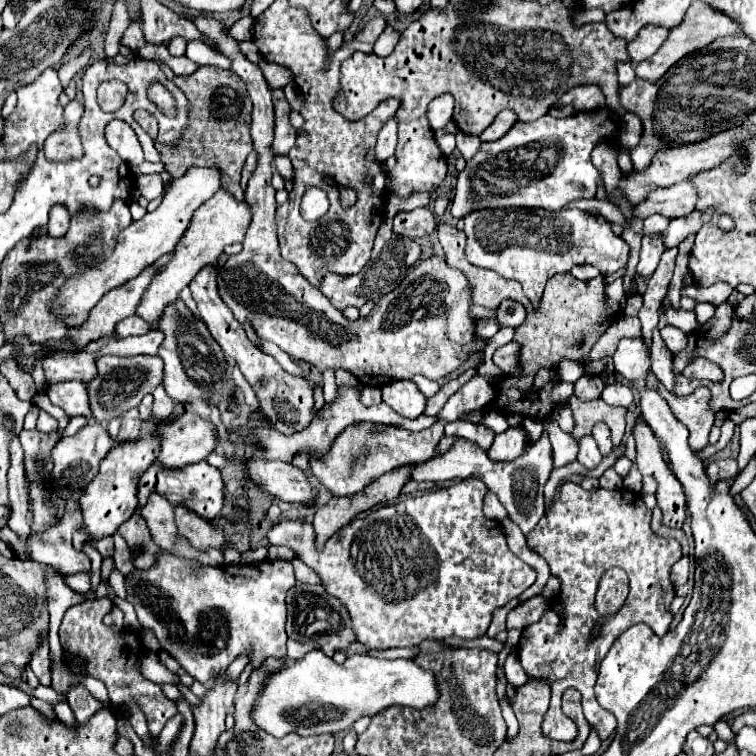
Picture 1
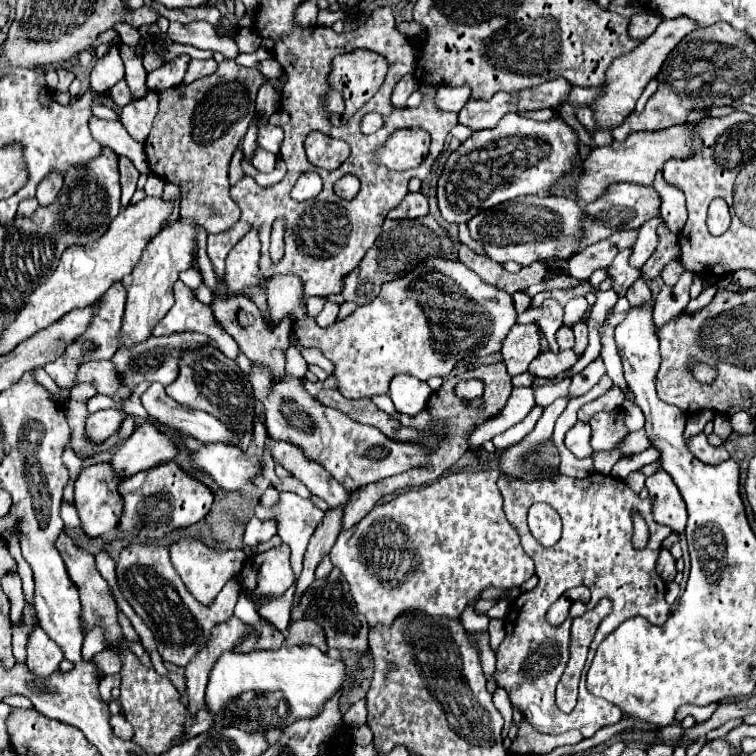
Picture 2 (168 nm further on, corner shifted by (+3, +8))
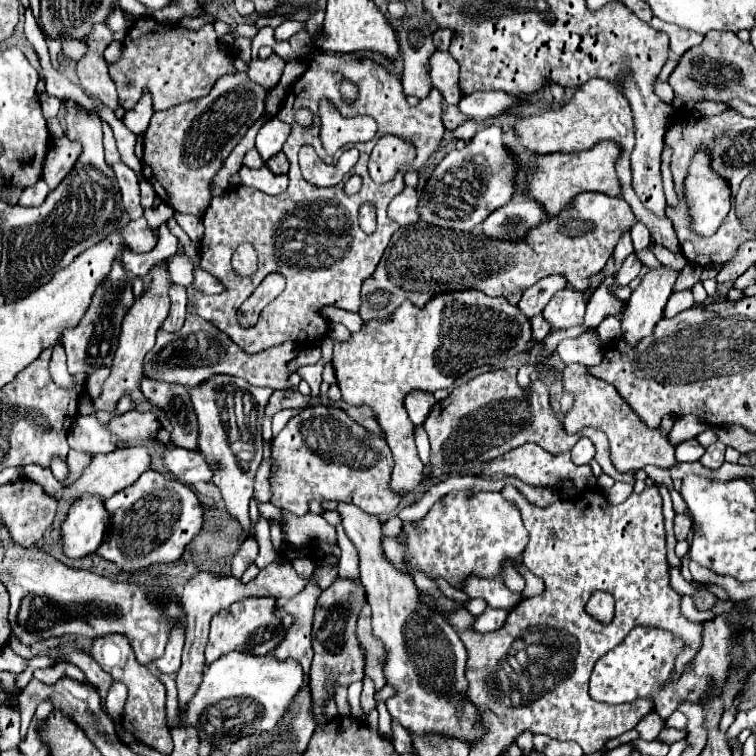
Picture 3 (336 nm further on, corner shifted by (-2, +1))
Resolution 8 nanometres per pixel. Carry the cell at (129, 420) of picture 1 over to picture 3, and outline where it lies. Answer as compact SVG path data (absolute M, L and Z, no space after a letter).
M70 449L66 463L68 463L68 469L70 469L70 477L72 477L72 479L68 477L68 485L76 481L76 477L78 477L78 475L84 471L86 463L88 463L92 457L94 457L92 453L84 453L84 451L76 451L76 449Z

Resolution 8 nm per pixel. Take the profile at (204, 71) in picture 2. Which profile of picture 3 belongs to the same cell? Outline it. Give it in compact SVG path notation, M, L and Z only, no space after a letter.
M138 19L124 39L122 57L108 65L110 77L118 89L120 105L124 109L134 107L144 87L152 93L154 111L162 111L208 95L222 75L234 71L232 53L220 51L216 41L218 35L214 33L212 23L198 31L190 31L180 25L164 25L152 19Z

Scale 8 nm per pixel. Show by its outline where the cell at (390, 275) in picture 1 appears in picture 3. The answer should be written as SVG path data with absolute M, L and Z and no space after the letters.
M582 193L574 199L574 205L570 209L560 211L550 221L546 221L540 227L536 227L534 231L530 231L528 241L520 243L520 245L506 243L506 241L498 243L496 239L488 239L488 237L484 237L480 227L466 233L466 231L450 231L450 229L434 227L426 221L406 225L406 227L400 227L392 235L374 275L364 281L362 307L358 313L364 321L386 319L406 297L414 305L422 307L436 293L466 289L466 287L484 291L490 297L506 297L510 303L516 305L528 287L532 287L538 279L552 275L552 273L564 275L568 279L568 283L574 285L574 289L588 291L592 277L612 257L612 251L618 245L622 233L630 231L636 223L640 223L640 219L632 213L632 207L622 197L610 197L610 195L602 195L602 193Z

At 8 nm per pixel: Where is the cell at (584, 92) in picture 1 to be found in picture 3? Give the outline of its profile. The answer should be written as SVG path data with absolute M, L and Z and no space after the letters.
M446 103L446 115L444 115L444 123L446 123L446 127L450 129L450 131L454 131L460 123L464 123L464 121L468 121L468 117L464 117L458 109L456 109L456 105L448 105Z

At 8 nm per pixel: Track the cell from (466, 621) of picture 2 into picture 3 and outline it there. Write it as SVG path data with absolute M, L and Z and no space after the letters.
M436 579L435 583L438 585L443 594L451 599L463 601L469 599L469 597L463 591L454 589L443 579Z

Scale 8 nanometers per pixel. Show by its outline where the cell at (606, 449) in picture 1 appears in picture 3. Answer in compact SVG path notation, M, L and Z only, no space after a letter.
M582 363L566 365L562 373L562 385L564 385L564 391L574 391L576 395L576 403L564 419L565 431L568 434L575 434L584 427L602 429L610 441L610 453L612 453L610 457L618 471L642 469L648 463L668 469L676 463L674 447L666 441L666 431L646 427L646 423L642 423L638 415L634 415L634 411L624 403L624 399L620 399L618 391L610 383L602 379L594 379L586 365Z

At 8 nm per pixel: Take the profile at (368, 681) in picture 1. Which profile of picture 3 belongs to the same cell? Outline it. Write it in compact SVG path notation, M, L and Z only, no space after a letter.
M240 651L226 653L218 657L208 667L208 671L204 671L202 685L184 711L184 723L196 727L200 733L200 739L210 741L214 747L230 747L230 743L242 739L242 735L256 735L256 733L272 731L282 721L282 717L290 709L290 705L294 703L302 687L304 687L304 671L302 671L302 665L294 659L278 661L274 655L258 657L258 655L240 653Z

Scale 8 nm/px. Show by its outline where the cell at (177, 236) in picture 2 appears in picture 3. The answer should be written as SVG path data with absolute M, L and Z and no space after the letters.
M166 259L166 261L158 263L158 267L150 269L150 287L134 301L134 305L130 307L130 311L124 317L122 333L120 333L120 345L116 349L116 355L114 355L114 361L112 361L112 367L110 367L112 373L102 387L102 395L94 401L96 409L112 413L122 395L132 393L140 387L140 381L142 381L142 375L144 375L144 371L142 371L144 355L154 347L156 331L162 327L162 323L164 323L164 319L168 317L168 311L170 311L170 297L168 297L170 285L172 285L172 279L170 279L168 259Z

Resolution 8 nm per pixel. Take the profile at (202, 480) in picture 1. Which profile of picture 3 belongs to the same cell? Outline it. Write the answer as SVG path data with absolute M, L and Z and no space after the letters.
M146 471L136 483L106 499L112 525L110 537L98 547L98 553L120 565L124 571L144 569L156 563L172 563L182 557L188 543L202 531L204 507L196 493L158 471Z

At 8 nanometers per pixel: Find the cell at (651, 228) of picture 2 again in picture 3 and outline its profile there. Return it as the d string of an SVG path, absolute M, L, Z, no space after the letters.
M636 253L628 255L624 265L622 265L622 269L620 269L620 273L618 273L618 277L616 277L618 285L628 285L634 277L640 275L640 271L642 271L642 261L638 261Z

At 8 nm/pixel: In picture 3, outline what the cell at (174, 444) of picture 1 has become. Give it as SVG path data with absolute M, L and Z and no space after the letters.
M136 445L136 447L120 447L112 453L106 453L106 455L96 455L92 459L92 463L86 467L84 475L72 483L72 487L66 491L66 497L72 495L72 497L80 497L84 493L94 493L94 495L100 495L104 499L112 497L116 491L122 491L124 487L132 485L144 471L150 469L150 453L146 447L142 445Z

